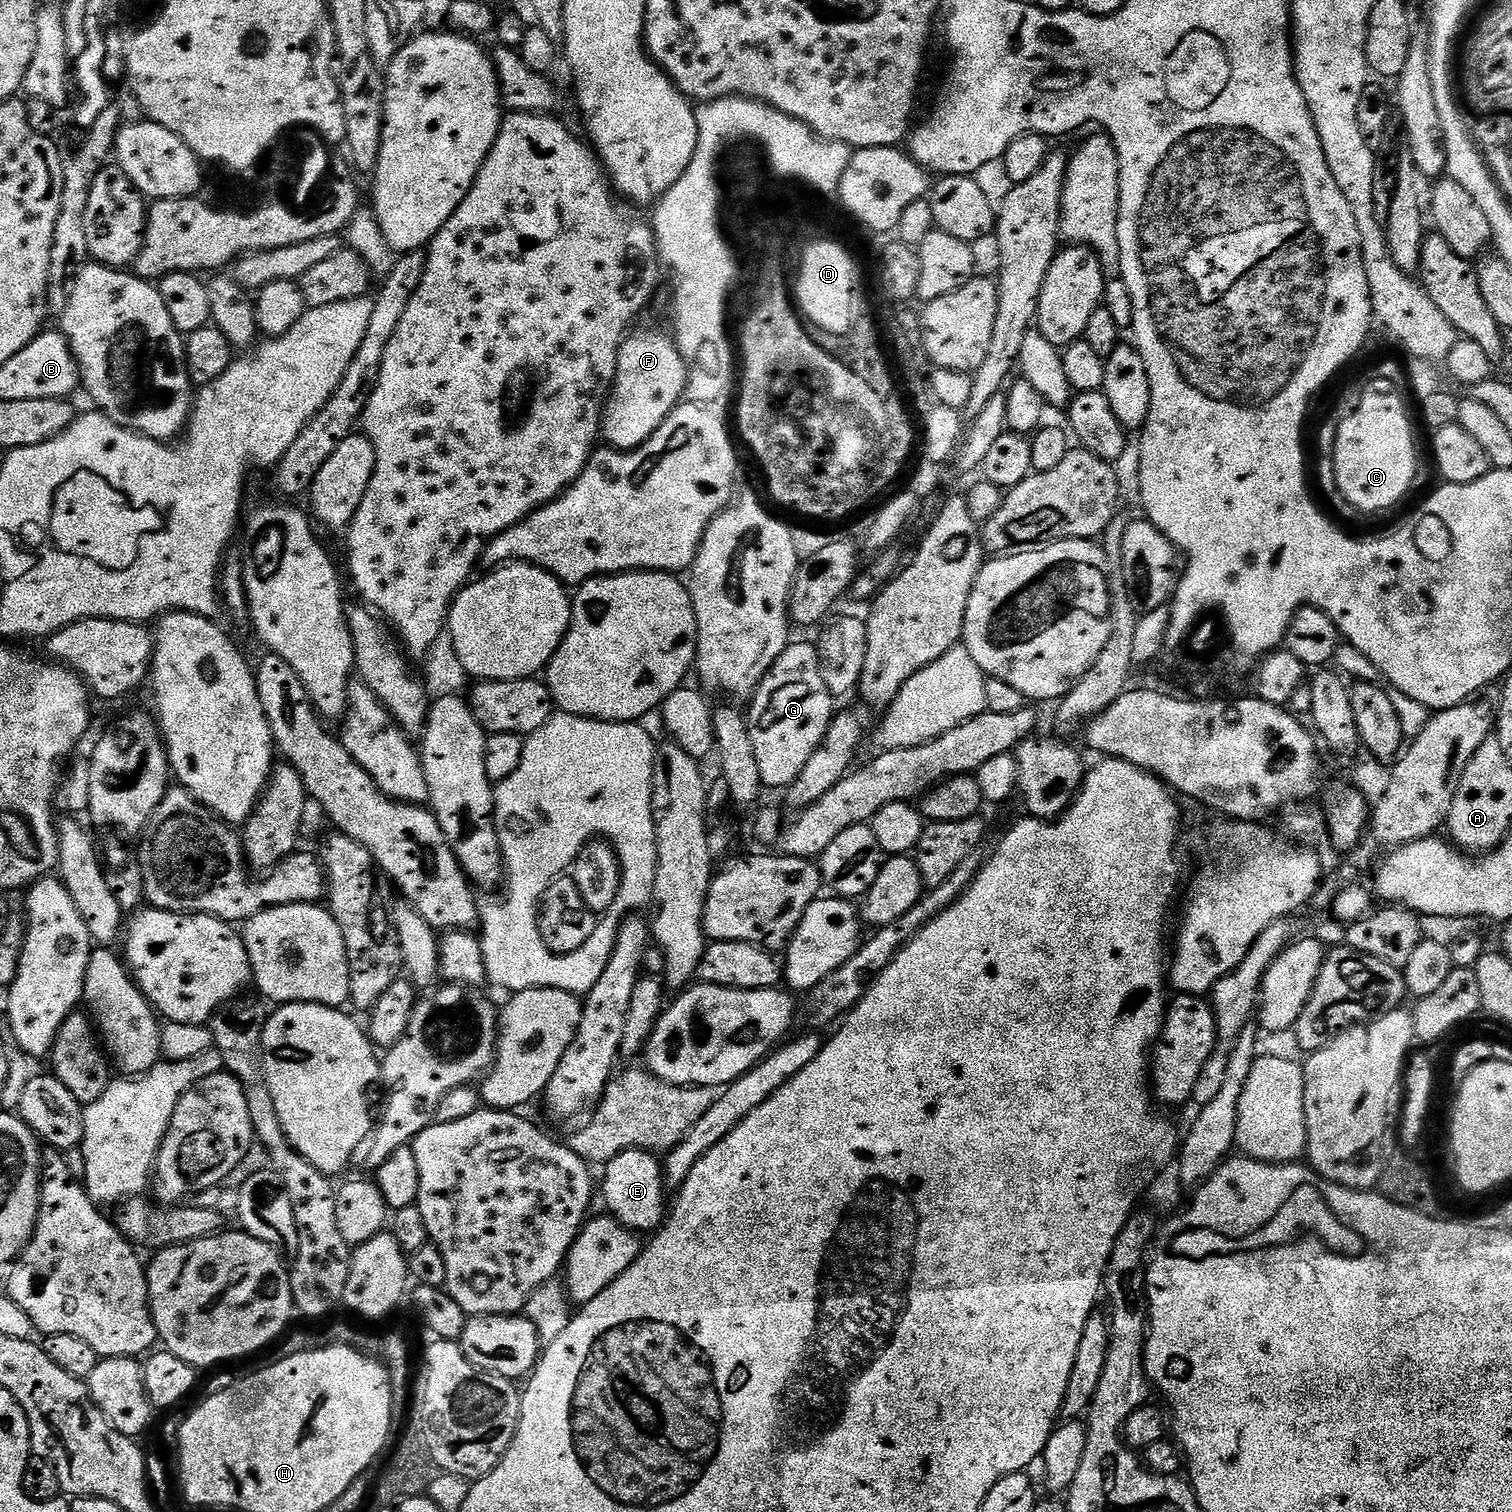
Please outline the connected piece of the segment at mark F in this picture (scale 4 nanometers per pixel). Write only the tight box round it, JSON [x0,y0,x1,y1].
[602,332,689,452]

